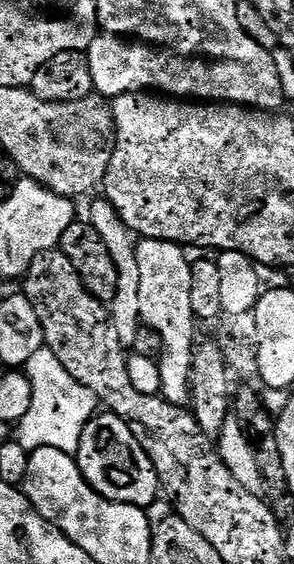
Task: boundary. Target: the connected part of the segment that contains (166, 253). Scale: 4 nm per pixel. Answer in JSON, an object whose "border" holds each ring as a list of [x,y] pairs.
{"border":[[[140,239],[136,247],[136,300],[138,301],[139,322],[149,327],[160,338],[162,350],[158,355],[158,370],[160,372],[160,391],[163,398],[173,405],[180,405],[190,395],[190,370],[194,354],[194,342],[197,320],[190,309],[190,285],[192,273],[190,265],[183,260],[181,248],[175,243],[167,243],[161,239]]]}

